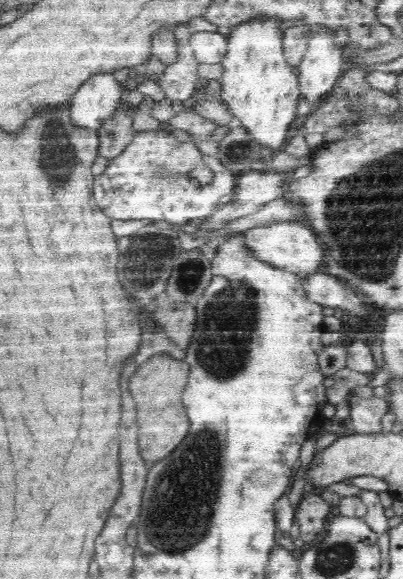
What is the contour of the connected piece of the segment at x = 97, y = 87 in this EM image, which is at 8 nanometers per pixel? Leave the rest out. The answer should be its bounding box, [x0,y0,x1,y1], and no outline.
[70,73,126,131]

